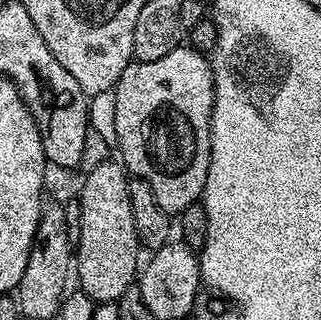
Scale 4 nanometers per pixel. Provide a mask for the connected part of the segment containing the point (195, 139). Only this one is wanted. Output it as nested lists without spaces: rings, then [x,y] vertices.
[[[179,47],[168,51],[160,59],[151,61],[131,61],[128,67],[124,67],[124,75],[120,75],[118,85],[113,89],[116,95],[116,146],[117,152],[122,152],[120,156],[121,164],[131,178],[148,183],[152,187],[152,195],[156,195],[156,203],[165,213],[171,215],[181,215],[189,205],[199,204],[204,183],[208,179],[208,163],[210,162],[210,111],[214,108],[214,71],[210,67],[210,62],[201,53],[189,47]]]

